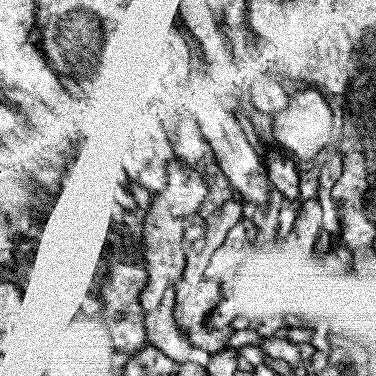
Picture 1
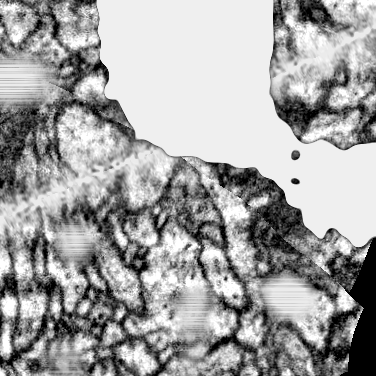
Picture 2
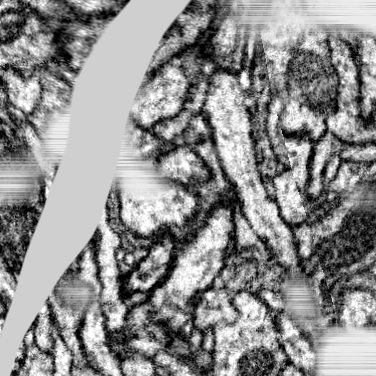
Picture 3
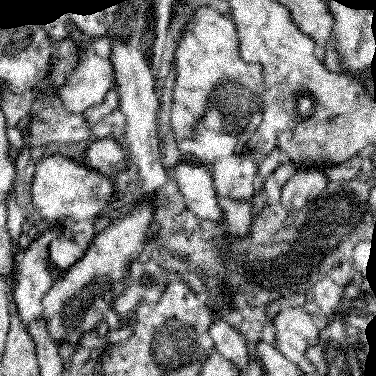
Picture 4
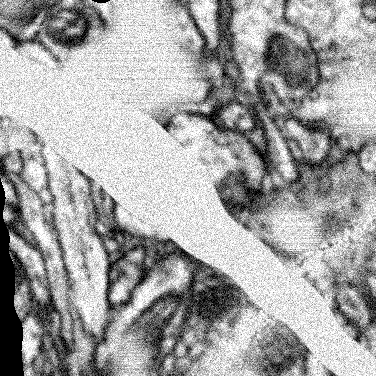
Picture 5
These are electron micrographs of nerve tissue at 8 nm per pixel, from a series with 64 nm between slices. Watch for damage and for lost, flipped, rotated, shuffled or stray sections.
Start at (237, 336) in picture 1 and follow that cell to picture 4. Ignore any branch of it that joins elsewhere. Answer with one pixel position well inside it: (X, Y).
(78, 360)

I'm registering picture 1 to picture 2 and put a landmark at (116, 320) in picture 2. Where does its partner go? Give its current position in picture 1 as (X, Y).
(250, 322)

